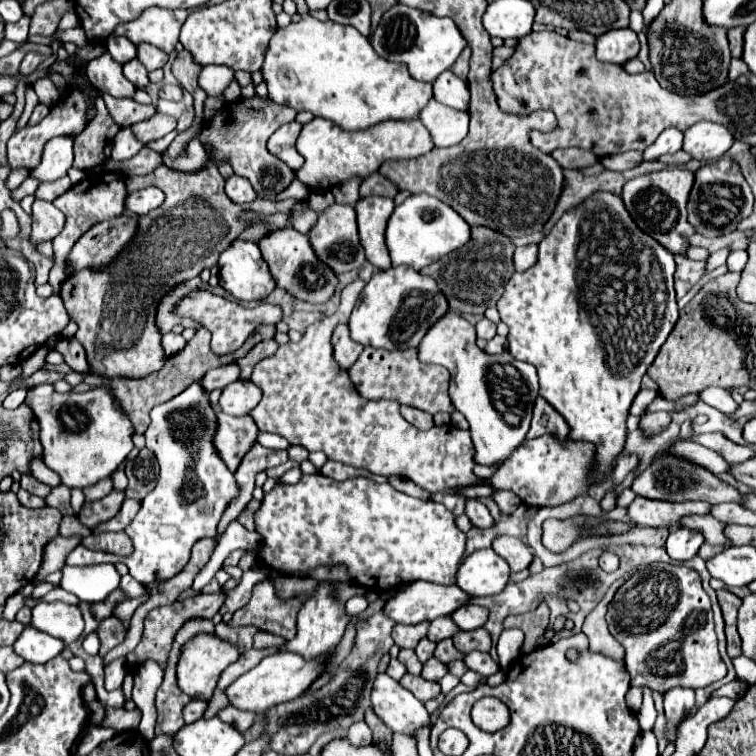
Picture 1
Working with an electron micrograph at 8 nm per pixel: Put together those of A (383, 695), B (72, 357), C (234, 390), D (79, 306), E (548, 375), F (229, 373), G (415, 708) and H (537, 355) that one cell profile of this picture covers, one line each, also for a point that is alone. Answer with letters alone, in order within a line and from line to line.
A G
B
C
D
E H
F

